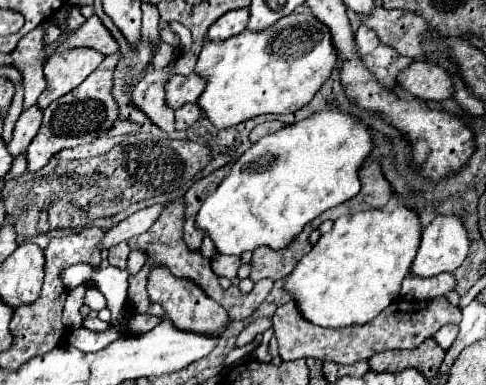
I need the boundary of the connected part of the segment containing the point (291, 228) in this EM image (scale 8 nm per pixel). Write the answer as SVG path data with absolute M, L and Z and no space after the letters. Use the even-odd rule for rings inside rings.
M334 107L330 111L318 111L308 119L302 119L254 143L232 165L228 177L218 185L218 189L206 197L196 215L196 227L214 241L214 247L220 255L242 255L244 251L254 251L256 247L270 247L274 251L286 249L294 237L302 233L306 223L316 219L326 209L332 209L358 195L358 169L372 147L370 129L360 119L350 117Z

